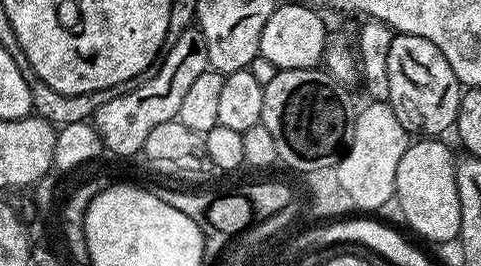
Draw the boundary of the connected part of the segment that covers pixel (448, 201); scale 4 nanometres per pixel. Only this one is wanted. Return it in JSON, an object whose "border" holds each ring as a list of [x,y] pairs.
{"border":[[[421,137],[410,142],[399,160],[395,173],[395,203],[401,206],[401,215],[433,243],[449,243],[459,236],[459,189],[455,185],[457,159],[447,144],[437,137]]]}

